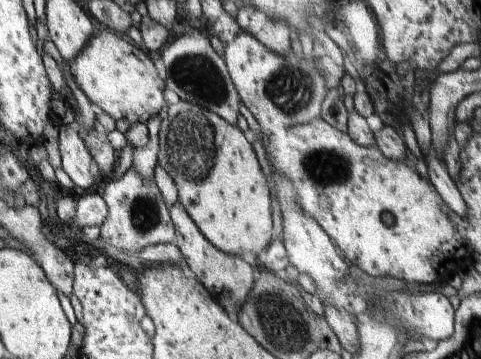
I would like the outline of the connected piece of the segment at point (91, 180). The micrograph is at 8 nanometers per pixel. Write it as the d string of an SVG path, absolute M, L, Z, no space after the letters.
M62 125L58 142L61 166L74 182L76 194L90 190L96 184L97 170L78 128L75 125Z

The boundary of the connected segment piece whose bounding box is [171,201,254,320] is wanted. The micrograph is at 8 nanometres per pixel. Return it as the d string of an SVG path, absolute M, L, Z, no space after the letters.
M177 201L171 208L172 222L176 227L176 246L182 253L184 265L187 271L191 272L205 287L215 296L223 305L231 318L237 320L238 308L242 308L242 304L246 302L248 294L254 286L254 274L252 270L246 270L246 264L240 256L232 256L226 254L222 250L218 250L203 231L199 229L198 224L188 214L186 208Z

